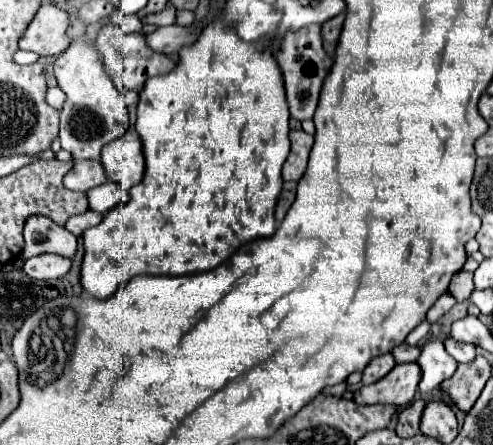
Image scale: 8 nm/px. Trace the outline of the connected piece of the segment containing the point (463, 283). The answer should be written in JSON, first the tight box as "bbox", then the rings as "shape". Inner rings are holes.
{"bbox":[448,271,474,301],"shape":[[[460,271],[452,277],[452,283],[448,287],[448,291],[456,297],[456,301],[464,301],[470,297],[470,293],[474,291],[474,285],[472,285],[472,273],[468,271]]]}

